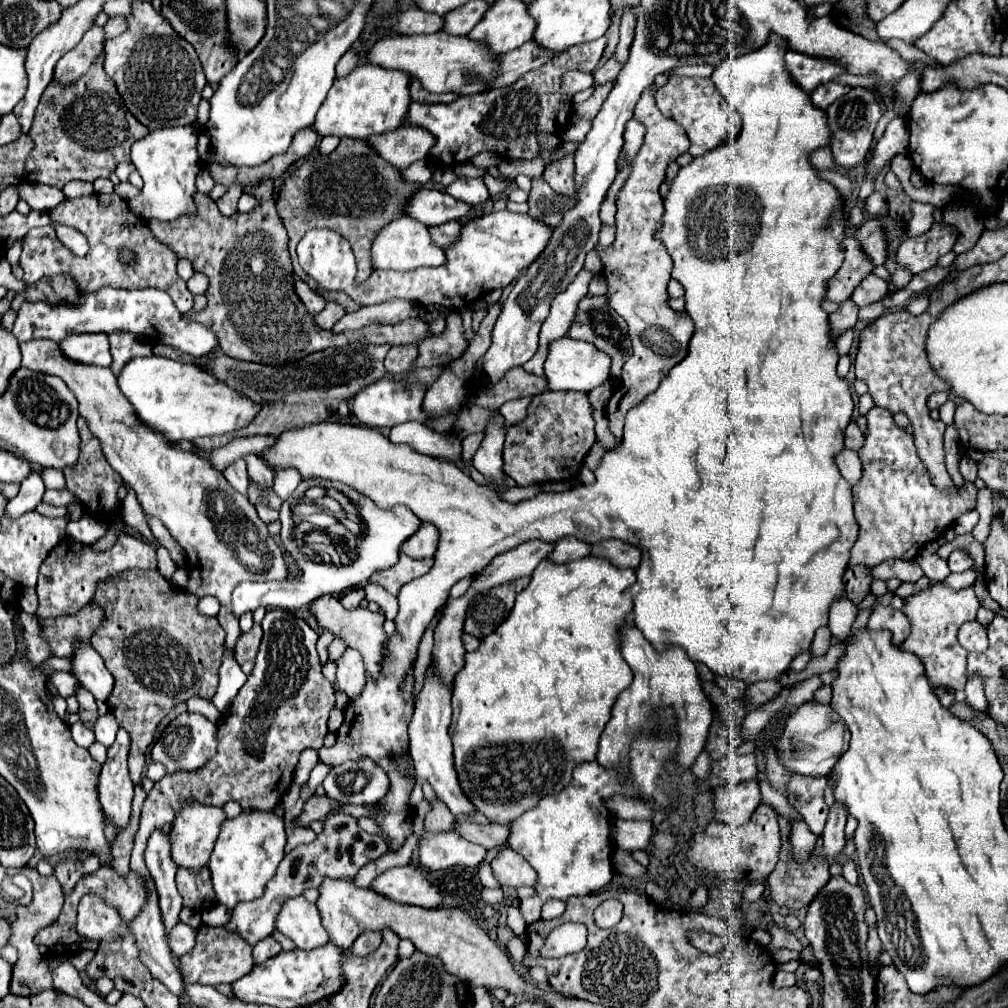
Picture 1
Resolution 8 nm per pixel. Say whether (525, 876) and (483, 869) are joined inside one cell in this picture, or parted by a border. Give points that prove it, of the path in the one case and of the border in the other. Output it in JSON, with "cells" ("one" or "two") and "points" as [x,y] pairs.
{"cells":"two","points":[[490,864],[490,866],[492,867],[492,872],[494,872],[496,880],[500,882],[501,887]]}

